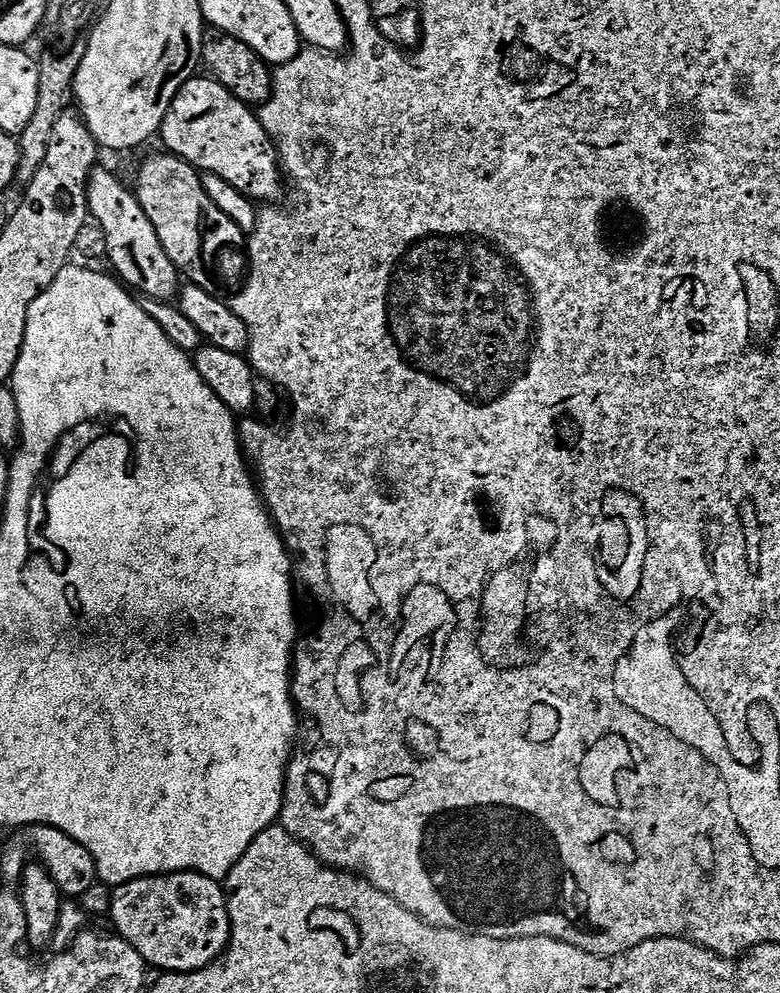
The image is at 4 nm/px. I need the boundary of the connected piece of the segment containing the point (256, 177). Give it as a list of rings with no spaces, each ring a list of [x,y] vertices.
[[[193,78],[178,90],[166,118],[162,122],[158,136],[164,139],[164,144],[169,153],[180,156],[188,164],[194,165],[201,173],[209,172],[218,178],[226,178],[234,190],[253,202],[276,202],[286,189],[282,179],[282,169],[276,154],[276,145],[266,134],[259,115],[249,105],[244,104],[226,86],[211,78]]]

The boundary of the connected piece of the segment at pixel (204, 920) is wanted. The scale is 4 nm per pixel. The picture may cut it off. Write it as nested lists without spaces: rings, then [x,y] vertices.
[[[165,872],[162,876],[143,876],[137,880],[131,880],[125,884],[118,884],[112,888],[112,907],[110,909],[110,917],[112,916],[112,924],[115,935],[120,936],[126,942],[130,942],[130,946],[134,946],[134,950],[138,950],[138,954],[143,958],[145,965],[160,968],[161,973],[166,972],[197,972],[206,966],[213,964],[216,959],[228,948],[228,939],[232,937],[232,927],[230,926],[230,914],[228,913],[228,898],[225,889],[221,887],[217,881],[206,878],[197,872]]]

